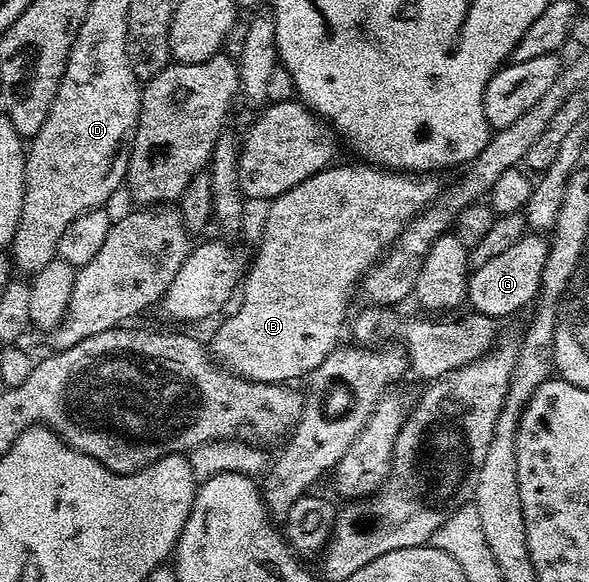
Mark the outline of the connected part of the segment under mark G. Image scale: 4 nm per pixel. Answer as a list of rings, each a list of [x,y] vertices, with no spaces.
[[[525,233],[518,245],[510,245],[498,257],[486,261],[486,265],[475,268],[468,277],[467,306],[475,314],[488,315],[500,321],[503,315],[512,315],[531,304],[539,296],[542,281],[542,265],[546,265],[548,239],[540,233]]]

